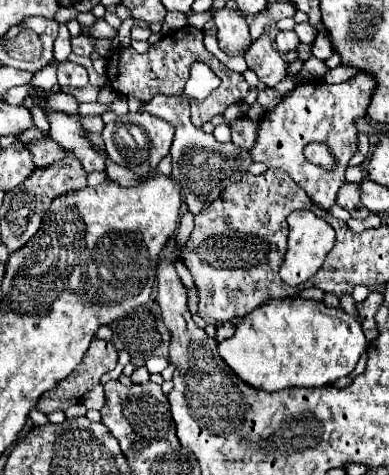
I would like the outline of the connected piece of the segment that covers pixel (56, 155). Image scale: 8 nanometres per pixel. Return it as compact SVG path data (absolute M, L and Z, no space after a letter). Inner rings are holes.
M42 137L38 141L32 141L26 147L34 155L34 163L38 167L48 167L48 165L66 157L66 151L60 145L56 145L56 141L52 141L50 137Z

